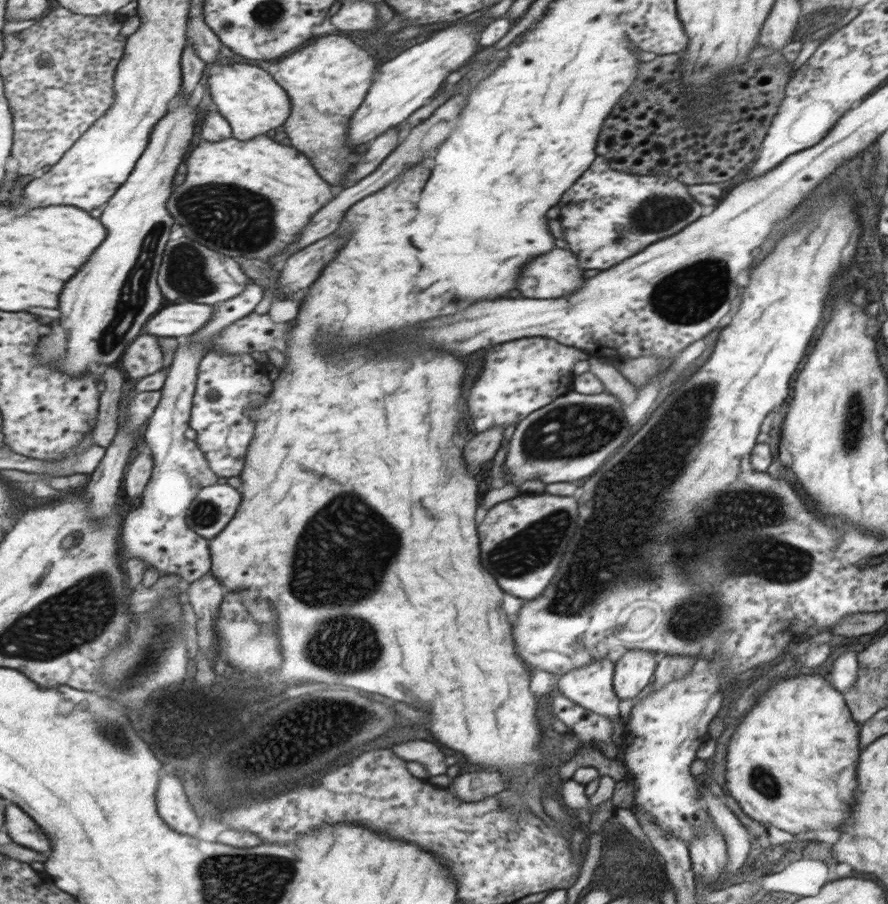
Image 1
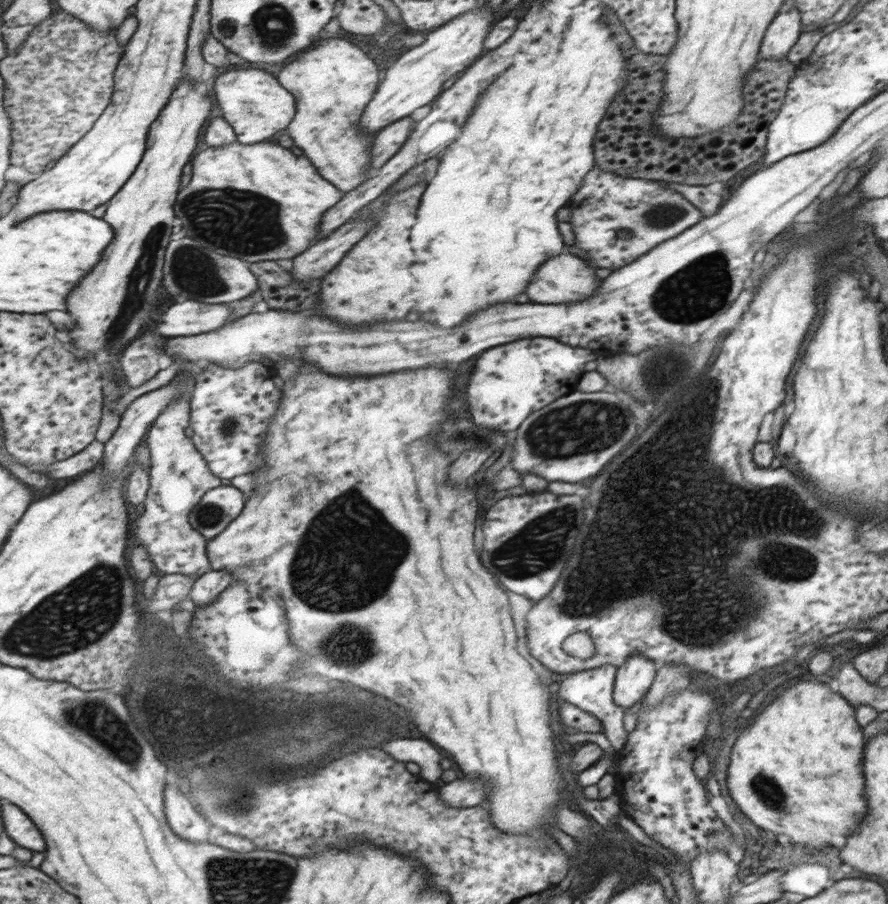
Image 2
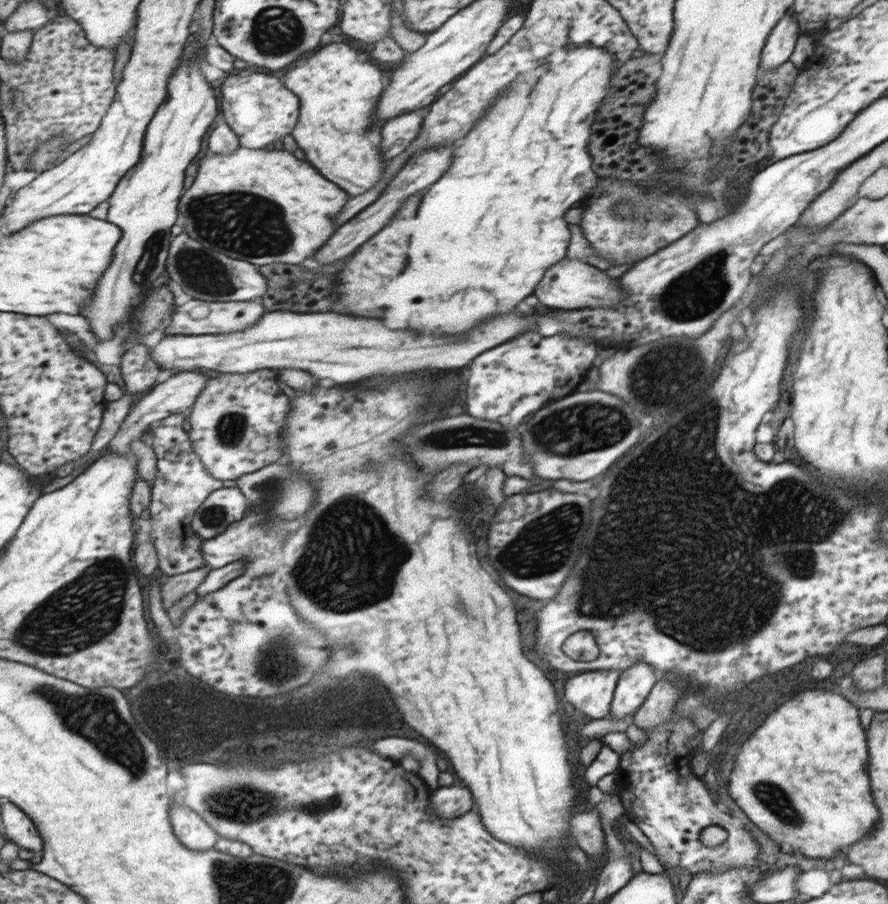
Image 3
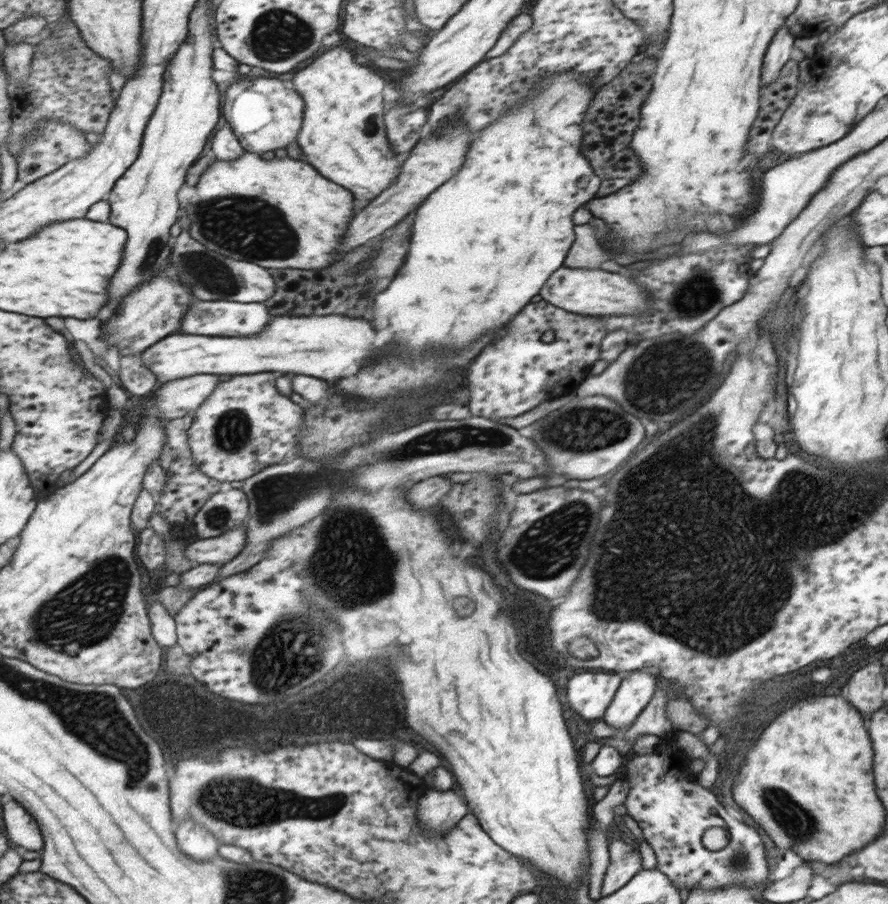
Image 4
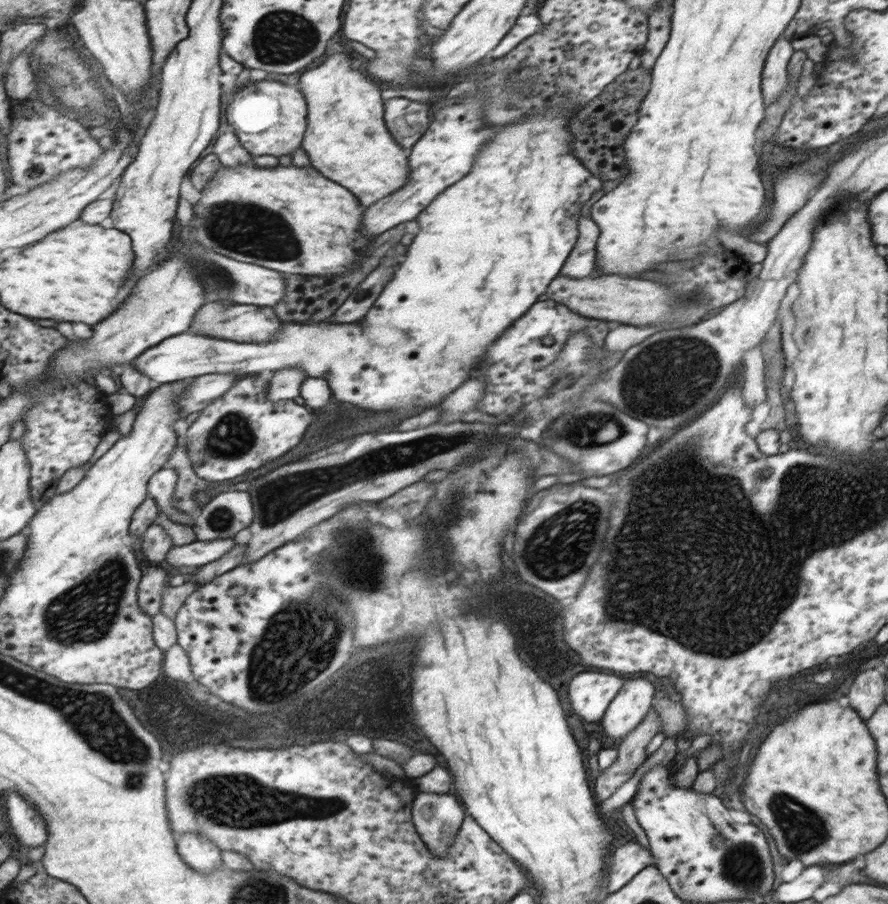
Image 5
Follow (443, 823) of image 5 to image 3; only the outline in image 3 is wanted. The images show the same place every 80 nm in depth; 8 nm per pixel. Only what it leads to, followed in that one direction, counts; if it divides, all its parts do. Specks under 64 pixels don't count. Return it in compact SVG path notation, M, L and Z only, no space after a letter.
M439 786L430 796L430 808L440 818L458 818L474 806L472 793L468 787Z

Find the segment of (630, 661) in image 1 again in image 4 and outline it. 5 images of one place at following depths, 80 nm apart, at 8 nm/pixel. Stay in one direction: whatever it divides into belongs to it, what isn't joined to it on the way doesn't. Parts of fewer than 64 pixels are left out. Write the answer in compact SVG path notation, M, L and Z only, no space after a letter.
M642 669L634 670L628 676L624 674L602 719L612 728L627 730L650 702L654 690L656 690L654 675Z

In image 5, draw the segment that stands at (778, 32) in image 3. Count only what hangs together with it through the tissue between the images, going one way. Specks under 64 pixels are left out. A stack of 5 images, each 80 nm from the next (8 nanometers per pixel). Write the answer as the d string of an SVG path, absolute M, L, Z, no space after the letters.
M780 36L774 47L770 49L761 77L761 91L765 107L770 107L772 103L776 103L781 92L789 88L786 68L794 52L792 42L784 36Z

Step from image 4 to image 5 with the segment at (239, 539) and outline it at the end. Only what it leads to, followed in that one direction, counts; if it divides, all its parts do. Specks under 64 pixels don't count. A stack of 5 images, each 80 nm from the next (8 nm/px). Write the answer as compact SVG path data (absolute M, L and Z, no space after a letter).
M234 539L220 541L195 541L185 546L175 546L166 555L166 562L172 566L204 566L217 561L230 552L236 544Z

